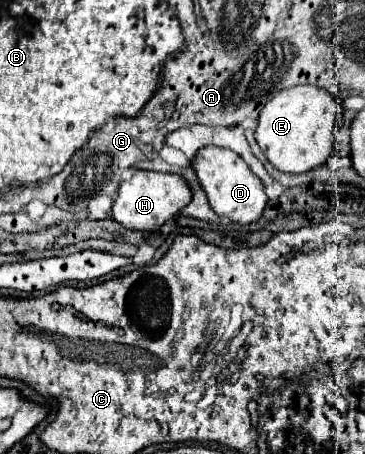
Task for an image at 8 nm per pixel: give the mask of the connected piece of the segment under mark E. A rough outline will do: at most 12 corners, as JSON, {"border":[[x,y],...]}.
{"border":[[327,89],[279,91],[255,139],[285,173],[323,165],[341,101]]}

